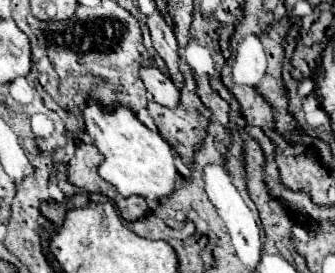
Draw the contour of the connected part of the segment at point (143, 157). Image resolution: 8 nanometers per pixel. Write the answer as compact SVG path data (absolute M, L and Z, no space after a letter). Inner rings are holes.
M88 102L84 122L94 146L98 146L98 150L104 154L104 162L98 168L100 176L114 184L124 198L142 196L146 200L162 200L176 190L180 172L176 168L176 156L170 144L158 132L144 126L132 110L118 106L114 112L106 112L96 102Z

